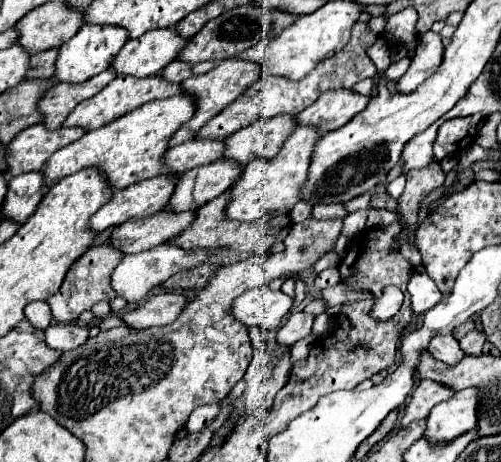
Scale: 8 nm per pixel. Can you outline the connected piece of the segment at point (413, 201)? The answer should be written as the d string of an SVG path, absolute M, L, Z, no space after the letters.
M429 164L427 168L407 172L407 186L401 198L397 200L397 206L399 206L397 214L401 216L403 228L393 244L393 250L399 250L403 242L415 244L419 206L425 200L425 196L429 196L435 188L443 186L443 182L445 182L445 174L439 164Z

